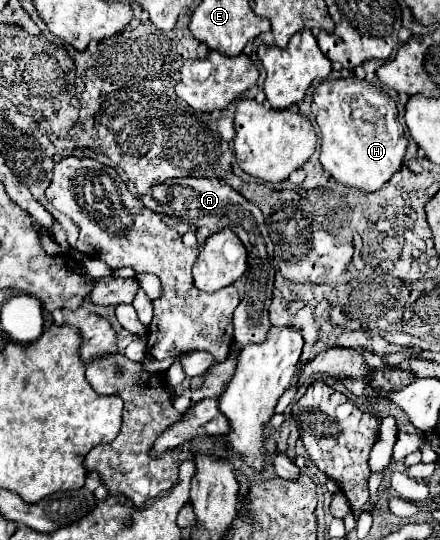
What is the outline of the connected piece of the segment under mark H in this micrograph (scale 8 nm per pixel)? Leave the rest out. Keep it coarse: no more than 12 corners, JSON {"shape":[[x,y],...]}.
{"shape":[[356,77],[314,89],[320,163],[374,193],[402,167],[396,101]]}

